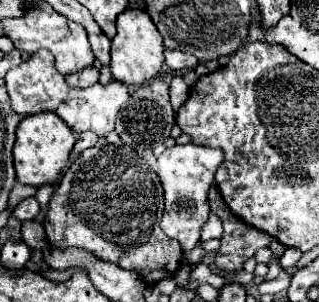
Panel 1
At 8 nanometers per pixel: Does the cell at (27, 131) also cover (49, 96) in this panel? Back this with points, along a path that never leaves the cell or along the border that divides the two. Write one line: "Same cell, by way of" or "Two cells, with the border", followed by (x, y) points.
Two cells, with the border (22, 118), (42, 112), (57, 113), (67, 123), (68, 128), (71, 128), (76, 134)

